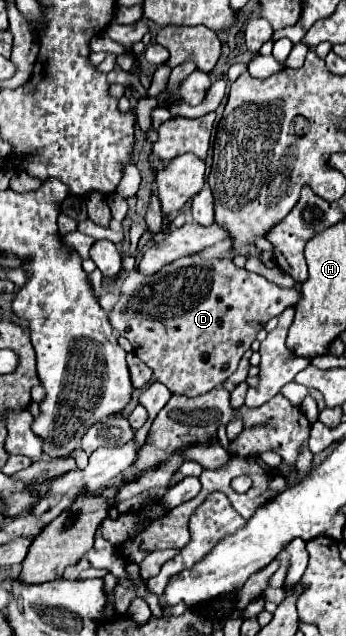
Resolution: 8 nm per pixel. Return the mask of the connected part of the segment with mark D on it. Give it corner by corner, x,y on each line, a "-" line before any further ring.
194,254
144,278
130,298
120,296
110,312
110,324
118,336
130,340
136,356
152,368
158,382
174,394
200,396
222,386
266,322
300,298
298,288
282,288
260,274
238,268
228,258
206,260

